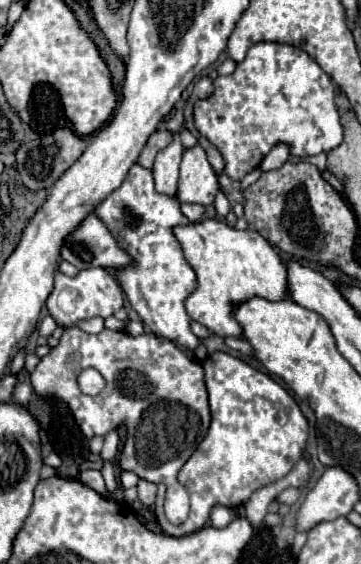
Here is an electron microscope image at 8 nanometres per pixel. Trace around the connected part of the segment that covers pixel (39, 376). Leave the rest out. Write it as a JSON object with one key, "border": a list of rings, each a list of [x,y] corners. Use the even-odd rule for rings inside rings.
{"border":[[[69,327],[59,339],[59,345],[31,373],[31,383],[39,395],[53,395],[65,401],[87,439],[105,435],[117,429],[119,423],[125,423],[127,441],[121,449],[119,467],[133,471],[145,481],[165,483],[169,487],[167,519],[173,525],[187,519],[189,495],[179,485],[177,473],[205,439],[211,423],[205,373],[199,363],[187,357],[175,343],[153,333],[131,337],[125,331],[103,329],[91,335]],[[87,365],[95,367],[107,381],[105,389],[95,397],[81,393],[77,387],[77,375]]]}

